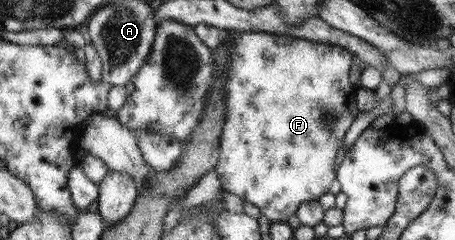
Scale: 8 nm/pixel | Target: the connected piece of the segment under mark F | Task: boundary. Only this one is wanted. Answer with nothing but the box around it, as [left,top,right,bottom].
[214,32,357,222]

